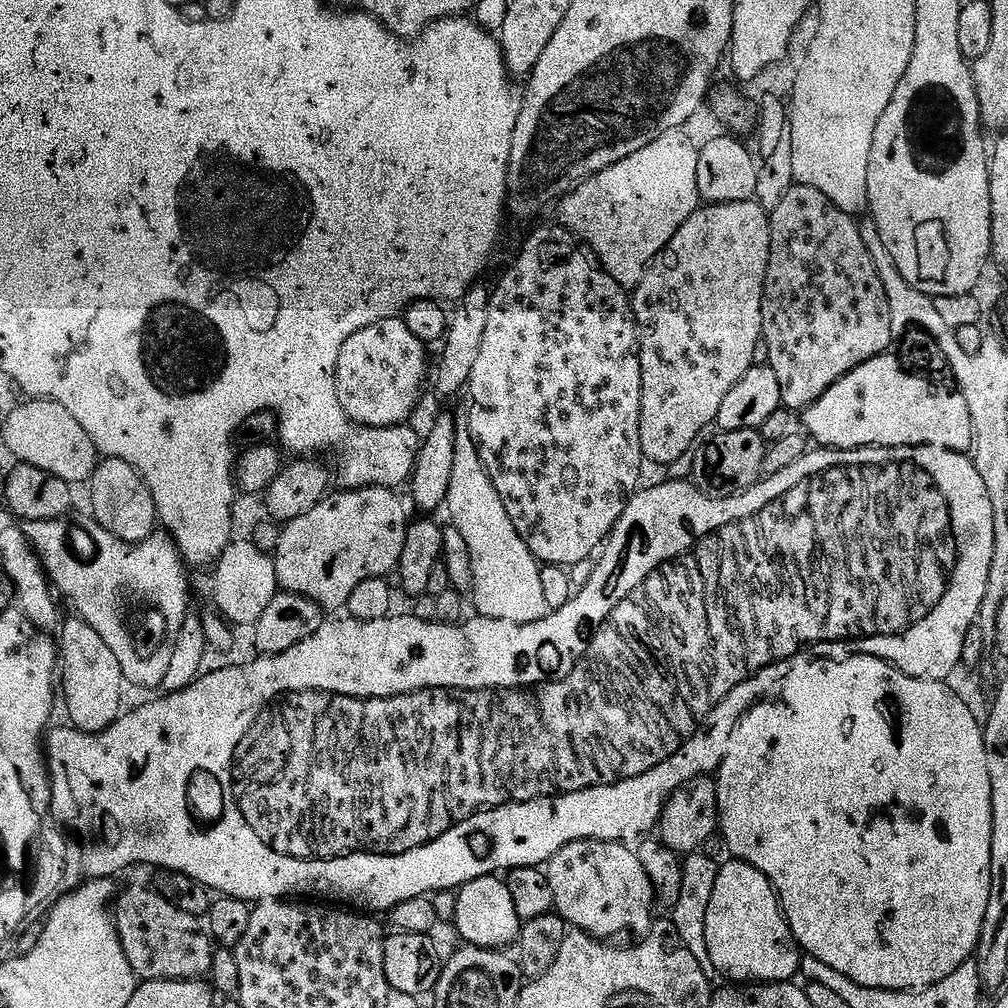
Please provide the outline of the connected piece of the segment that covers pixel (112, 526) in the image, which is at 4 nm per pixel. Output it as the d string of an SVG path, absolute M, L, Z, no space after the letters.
M104 458L99 461L90 481L92 488L92 516L99 527L105 528L127 544L140 544L158 528L156 503L146 482L121 460Z

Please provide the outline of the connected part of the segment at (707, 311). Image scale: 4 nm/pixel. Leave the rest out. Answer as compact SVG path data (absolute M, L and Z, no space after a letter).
M743 200L741 204L713 204L711 206L701 207L691 218L685 222L684 225L672 235L671 242L668 243L668 247L652 261L649 269L645 272L644 276L640 280L639 284L634 289L634 295L631 297L632 310L636 313L636 323L638 325L638 347L640 349L640 365L642 366L642 402L640 403L640 437L642 438L642 454L644 455L645 461L649 465L651 464L672 464L675 460L680 460L689 455L693 451L696 439L700 436L700 431L703 430L707 424L711 425L715 421L718 410L722 406L722 402L726 398L726 394L730 390L734 390L737 384L741 383L745 379L744 375L748 371L754 368L754 346L758 346L762 342L764 335L764 327L762 326L762 302L764 301L764 279L768 273L768 259L770 258L770 242L772 241L772 222L769 213L764 212L764 208L760 204L756 204L752 200Z

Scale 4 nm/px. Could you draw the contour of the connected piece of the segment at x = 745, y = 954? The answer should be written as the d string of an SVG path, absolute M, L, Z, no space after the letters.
M735 858L729 859L729 864L721 863L719 865L720 873L714 882L714 894L710 894L710 906L706 910L706 946L710 954L710 962L713 969L724 976L729 976L732 982L788 982L793 979L792 976L800 968L801 949L798 947L792 931L788 928L788 922L784 919L784 912L780 908L780 897L776 895L776 889L772 887L771 882L766 878L766 874L762 874L754 866L747 864L745 860Z

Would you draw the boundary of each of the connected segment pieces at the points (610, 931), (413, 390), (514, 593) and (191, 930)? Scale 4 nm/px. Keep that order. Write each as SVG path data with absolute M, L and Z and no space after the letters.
M578 840L561 844L546 865L550 890L554 890L554 908L564 923L573 929L587 932L605 942L615 941L615 936L633 932L636 938L649 935L652 924L652 906L657 899L656 891L643 869L637 853L627 843L604 840Z
M399 319L379 320L377 324L358 330L350 338L346 338L346 346L342 346L342 354L338 354L338 370L336 371L336 393L344 415L353 425L364 424L368 430L392 430L404 426L416 412L420 404L420 395L424 392L424 356L420 341L407 334L402 335L402 324Z
M457 446L454 450L454 470L446 511L452 515L451 527L466 538L474 582L470 599L480 612L496 612L500 620L532 620L536 612L545 611L542 598L541 565L526 542L518 534L506 506L480 461L480 450L475 446Z
M128 888L116 900L116 932L118 935L118 942L122 946L122 950L126 954L128 964L132 967L133 973L139 977L141 981L145 980L195 980L205 975L206 969L210 964L210 953L213 951L214 944L207 935L204 936L200 932L196 932L196 924L198 924L197 917L186 914L183 910L176 907L175 904L170 903L166 898L162 898L160 893L148 888Z

